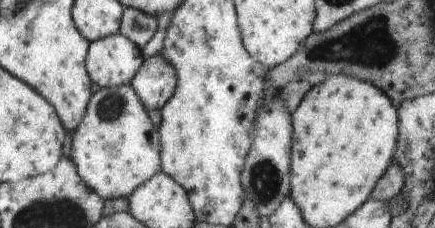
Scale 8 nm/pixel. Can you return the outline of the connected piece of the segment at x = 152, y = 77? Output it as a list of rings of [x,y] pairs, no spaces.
[[[161,54],[145,58],[131,87],[141,105],[149,110],[161,110],[175,92],[177,77],[175,69]]]

